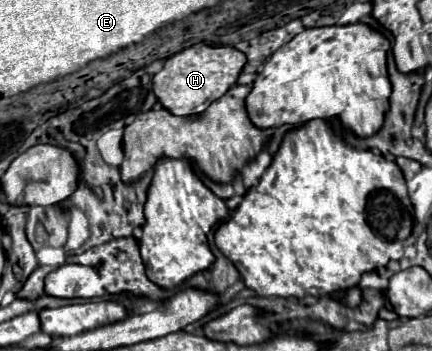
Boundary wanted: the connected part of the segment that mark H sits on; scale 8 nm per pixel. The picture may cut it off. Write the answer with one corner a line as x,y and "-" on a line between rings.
203,42
193,44
167,58
161,72
153,76
153,92
157,100
175,116
201,114
237,82
243,66
245,54
233,46
209,46

